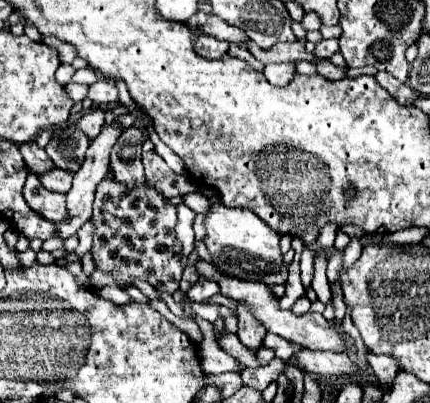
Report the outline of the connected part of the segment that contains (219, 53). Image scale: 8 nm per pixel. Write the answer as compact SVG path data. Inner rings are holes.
M198 36L198 40L194 42L194 48L198 52L198 56L202 58L222 58L226 52L228 52L228 42L222 42L222 40L216 40L212 36Z

